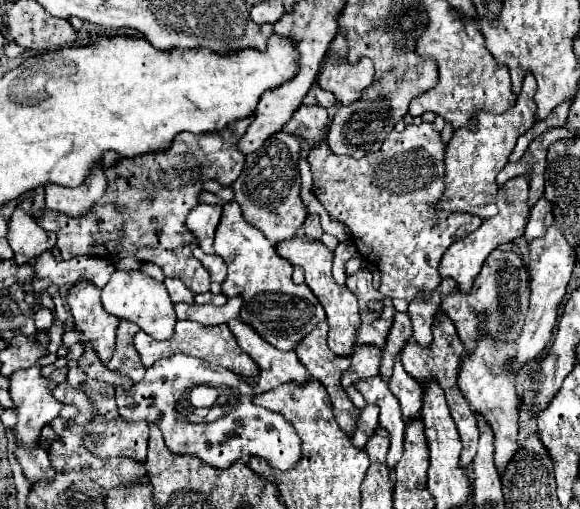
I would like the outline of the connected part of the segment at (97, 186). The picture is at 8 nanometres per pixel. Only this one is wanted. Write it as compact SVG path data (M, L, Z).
M97 163L95 171L85 179L85 183L77 189L65 189L61 185L47 185L45 187L45 207L67 213L71 217L81 217L93 209L93 205L105 195L107 189L107 177L101 169L101 163Z

